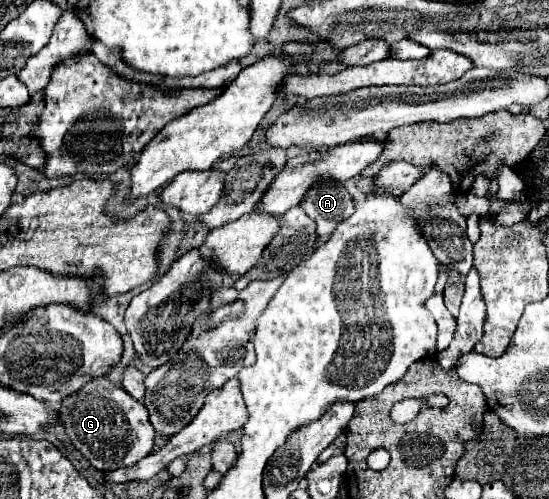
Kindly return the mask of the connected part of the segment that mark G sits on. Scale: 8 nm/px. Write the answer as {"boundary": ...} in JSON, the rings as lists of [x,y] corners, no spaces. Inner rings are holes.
{"boundary":[[[107,378],[89,380],[81,390],[65,396],[59,408],[59,420],[71,444],[99,470],[109,470],[111,464],[135,464],[151,454],[155,430],[149,424],[143,402],[133,400],[133,396]]]}

